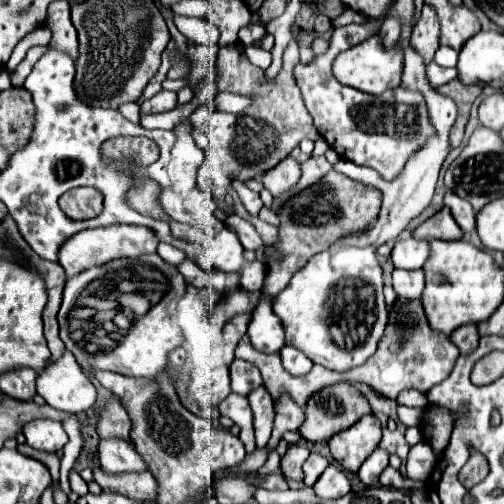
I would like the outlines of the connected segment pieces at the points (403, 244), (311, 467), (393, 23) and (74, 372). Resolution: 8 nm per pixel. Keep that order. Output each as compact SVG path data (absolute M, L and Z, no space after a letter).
M417 238L397 240L391 252L393 266L405 268L405 270L423 268L427 258L429 258L429 240L417 240Z
M311 452L311 456L307 458L307 462L303 464L303 472L305 472L305 484L313 486L315 480L321 476L321 472L329 466L329 460L325 456L321 456L319 452Z
M389 16L389 18L383 22L383 26L381 26L381 32L379 32L379 34L383 36L385 46L393 46L393 44L397 42L399 34L401 34L401 20L399 20L399 18Z
M65 352L57 364L49 364L37 376L37 394L61 412L79 414L97 400L97 390L71 352Z

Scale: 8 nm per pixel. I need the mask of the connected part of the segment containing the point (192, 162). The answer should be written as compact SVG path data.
M177 124L173 128L173 132L177 132L177 144L171 150L171 158L175 162L173 184L181 194L187 194L197 186L197 170L203 164L203 152L193 142L189 130L189 124Z

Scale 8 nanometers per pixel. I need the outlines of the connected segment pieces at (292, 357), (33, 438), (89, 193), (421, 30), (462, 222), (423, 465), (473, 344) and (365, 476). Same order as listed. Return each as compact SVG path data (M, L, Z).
M285 346L285 348L281 348L281 362L283 362L283 368L289 372L289 374L293 374L293 376L303 376L303 374L307 374L309 370L311 370L311 360L301 352L301 350L297 350L297 348L293 348L293 346Z
M47 418L33 420L23 426L23 434L31 448L45 452L57 452L67 444L67 432L57 420L47 420Z
M73 188L61 196L59 206L69 218L95 218L103 210L103 194L95 188Z
M423 6L421 20L415 24L411 34L411 48L423 58L425 64L429 64L435 56L435 50L439 48L439 20L433 8Z
M447 192L445 194L445 206L451 208L451 214L463 232L471 232L475 228L475 210L467 200L459 198L453 192Z
M419 442L411 446L407 458L407 476L413 480L427 480L427 476L435 468L435 454L427 442Z
M475 324L459 326L459 328L451 334L451 340L457 344L457 348L461 350L461 354L465 354L465 352L473 352L473 348L477 348L477 344L479 344L477 326L475 326Z
M377 448L359 468L359 478L363 484L367 486L375 486L379 480L379 474L385 470L385 466L389 466L389 452L383 448Z

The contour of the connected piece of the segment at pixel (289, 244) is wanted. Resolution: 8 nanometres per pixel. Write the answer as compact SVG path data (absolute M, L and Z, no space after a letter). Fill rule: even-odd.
M329 172L315 186L291 198L279 210L281 228L279 228L279 242L275 244L275 248L283 252L285 258L281 262L267 264L267 278L263 284L265 294L269 292L267 296L275 298L289 284L293 274L299 272L309 262L311 256L327 250L335 240L339 240L341 236L347 236L349 232L365 230L369 222L377 218L381 200L383 200L381 190L353 182L339 172Z

